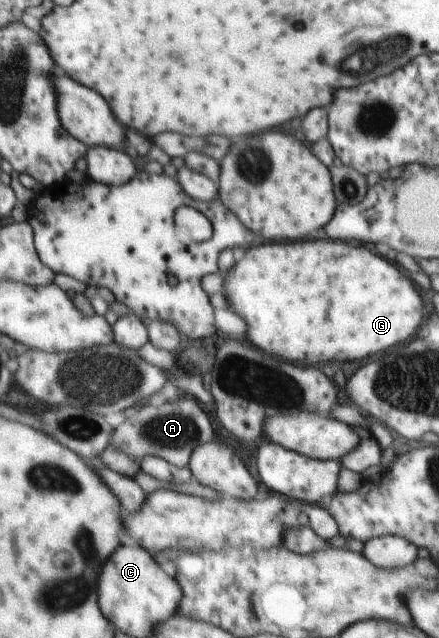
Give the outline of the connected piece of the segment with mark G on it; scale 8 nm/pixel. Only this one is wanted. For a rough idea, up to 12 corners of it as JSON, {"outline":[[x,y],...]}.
{"outline":[[343,241],[251,247],[225,277],[253,347],[299,365],[409,339],[407,272]]}

